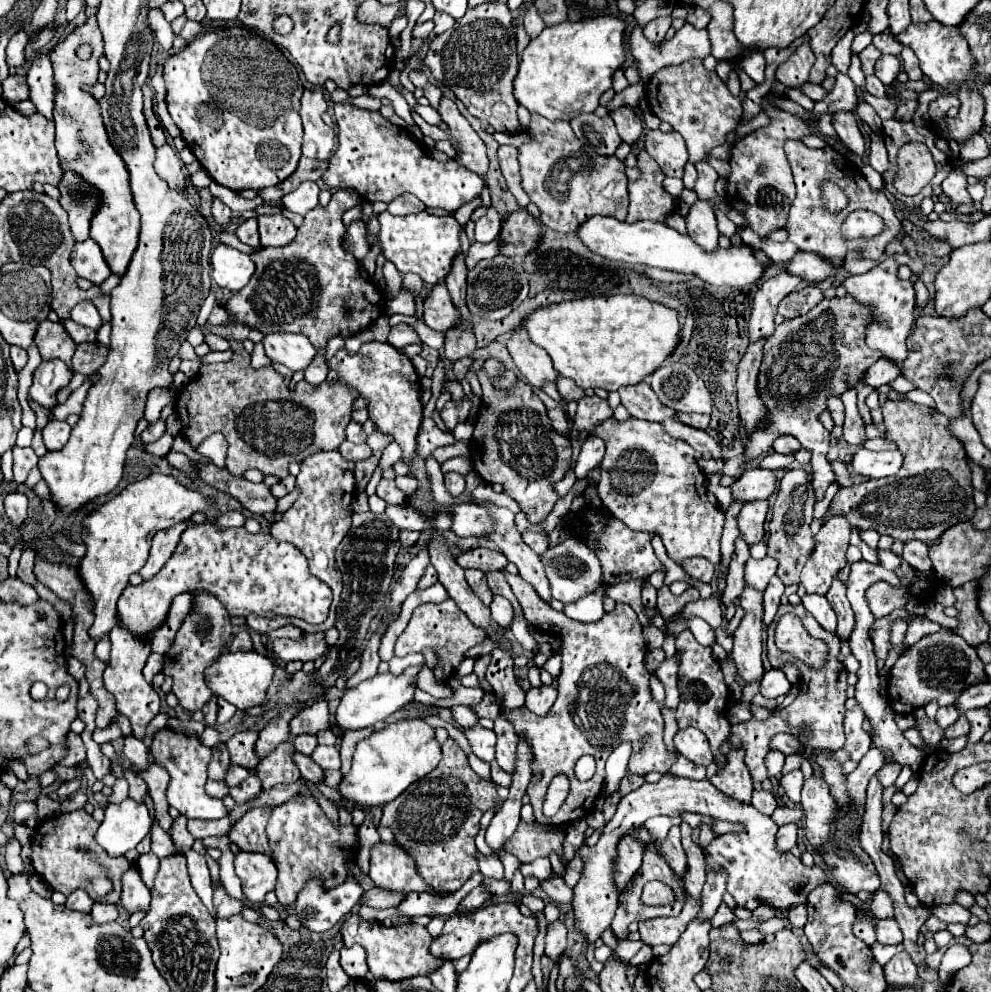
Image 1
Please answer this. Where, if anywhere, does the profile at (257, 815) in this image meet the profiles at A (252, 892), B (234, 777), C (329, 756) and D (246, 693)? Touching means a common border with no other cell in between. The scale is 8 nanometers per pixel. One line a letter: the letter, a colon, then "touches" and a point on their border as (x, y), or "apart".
A: touches (256, 851)
B: apart
C: apart
D: apart

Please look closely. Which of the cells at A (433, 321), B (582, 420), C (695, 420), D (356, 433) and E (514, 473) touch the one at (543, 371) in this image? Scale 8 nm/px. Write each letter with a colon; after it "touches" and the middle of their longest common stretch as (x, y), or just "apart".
A: apart
B: apart
C: apart
D: apart
E: touches (530, 385)

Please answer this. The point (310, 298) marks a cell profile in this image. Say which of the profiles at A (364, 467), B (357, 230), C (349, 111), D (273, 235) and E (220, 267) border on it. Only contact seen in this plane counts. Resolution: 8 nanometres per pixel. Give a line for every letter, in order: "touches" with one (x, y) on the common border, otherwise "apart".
A: apart
B: touches (347, 246)
C: touches (352, 189)
D: touches (282, 245)
E: touches (251, 276)

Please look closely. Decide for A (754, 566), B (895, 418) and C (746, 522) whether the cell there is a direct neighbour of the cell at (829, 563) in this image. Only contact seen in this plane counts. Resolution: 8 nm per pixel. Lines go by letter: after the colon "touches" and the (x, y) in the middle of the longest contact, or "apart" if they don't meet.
A: apart
B: touches (842, 516)
C: apart

